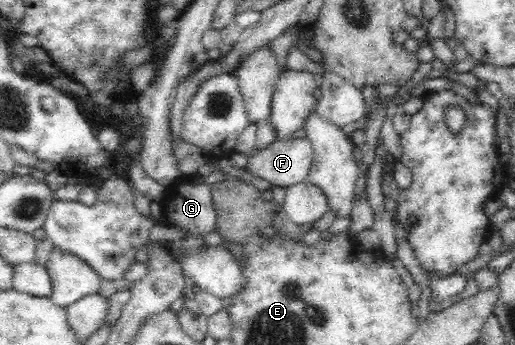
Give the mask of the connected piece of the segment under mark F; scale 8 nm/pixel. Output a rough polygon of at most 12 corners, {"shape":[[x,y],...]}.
{"shape":[[275,140],[243,170],[275,186],[303,182],[312,141]]}

